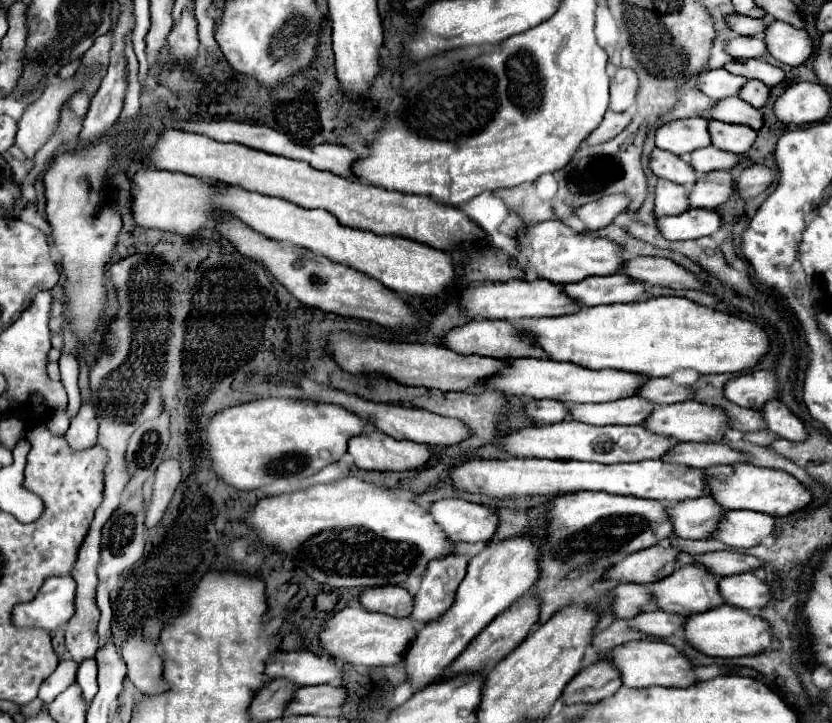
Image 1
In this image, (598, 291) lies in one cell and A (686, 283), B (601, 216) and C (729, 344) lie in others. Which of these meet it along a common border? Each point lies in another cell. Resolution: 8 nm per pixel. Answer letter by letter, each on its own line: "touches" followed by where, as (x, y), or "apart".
A: touches (633, 278)
B: apart
C: touches (614, 303)

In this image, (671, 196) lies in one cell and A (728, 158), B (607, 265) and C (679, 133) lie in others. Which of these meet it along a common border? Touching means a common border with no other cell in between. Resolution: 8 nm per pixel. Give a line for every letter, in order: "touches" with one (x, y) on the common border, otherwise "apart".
A: apart
B: apart
C: apart

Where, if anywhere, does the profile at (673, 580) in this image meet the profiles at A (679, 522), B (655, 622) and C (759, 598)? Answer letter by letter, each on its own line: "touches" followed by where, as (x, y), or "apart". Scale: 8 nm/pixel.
A: apart
B: touches (669, 612)
C: touches (719, 590)

